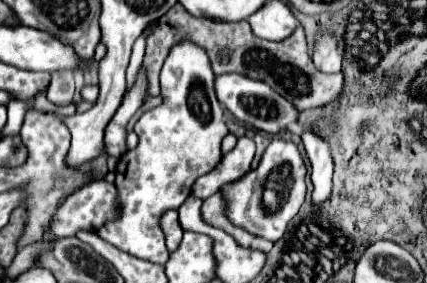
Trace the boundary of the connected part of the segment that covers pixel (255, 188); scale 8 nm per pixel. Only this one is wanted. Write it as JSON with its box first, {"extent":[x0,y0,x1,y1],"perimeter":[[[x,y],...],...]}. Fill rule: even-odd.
{"extent":[222,139,306,241],"perimeter":[[[272,139],[272,143],[266,147],[266,151],[260,159],[260,165],[254,171],[250,171],[244,179],[228,183],[222,189],[224,189],[224,195],[228,201],[226,215],[234,225],[244,227],[250,233],[262,235],[270,241],[276,241],[284,235],[286,225],[290,223],[290,219],[298,213],[300,205],[304,203],[306,165],[304,165],[304,159],[302,159],[298,147],[292,141]],[[266,189],[274,189],[278,193],[278,209],[276,211],[270,211],[264,205],[264,191]]]}

